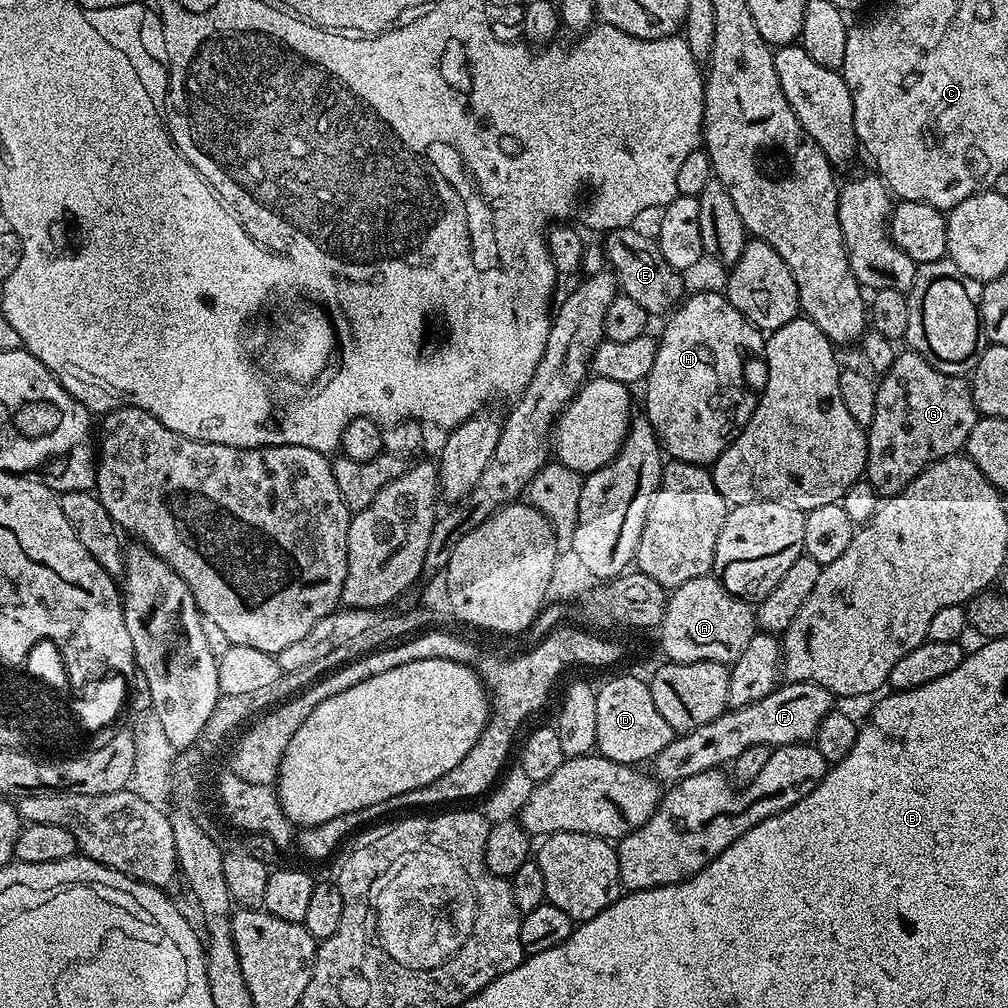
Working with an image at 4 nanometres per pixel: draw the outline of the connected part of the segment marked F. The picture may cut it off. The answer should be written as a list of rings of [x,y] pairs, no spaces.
[[[781,683],[758,702],[726,711],[714,718],[714,722],[698,726],[698,730],[673,735],[670,746],[666,746],[666,750],[659,752],[650,761],[651,771],[657,781],[671,786],[676,781],[685,780],[694,774],[720,770],[731,765],[732,761],[738,758],[738,754],[750,750],[750,746],[764,744],[775,750],[785,748],[788,744],[811,741],[822,718],[826,718],[826,714],[833,711],[832,703],[832,693],[817,684]]]

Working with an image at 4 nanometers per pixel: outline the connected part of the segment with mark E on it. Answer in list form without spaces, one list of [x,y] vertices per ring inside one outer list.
[[[629,226],[615,228],[613,232],[607,233],[602,243],[604,253],[608,256],[608,268],[616,277],[619,291],[625,296],[634,298],[634,302],[638,302],[638,306],[642,306],[642,310],[646,310],[649,317],[667,317],[684,299],[685,277],[672,268],[670,262],[666,262],[666,258],[662,258],[662,250],[655,239],[646,237],[643,231]]]

